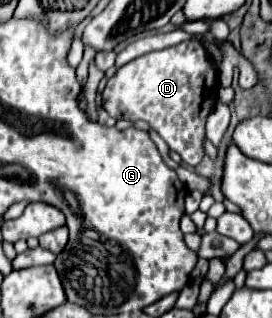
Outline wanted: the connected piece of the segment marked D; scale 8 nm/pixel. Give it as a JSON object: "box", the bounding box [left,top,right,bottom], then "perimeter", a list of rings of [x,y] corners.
{"box":[103,41,217,167],"perimeter":[[[185,41],[177,47],[141,55],[117,69],[103,89],[103,109],[115,119],[147,121],[169,149],[181,155],[185,165],[195,167],[205,155],[205,123],[215,109],[217,87],[217,69],[205,47],[199,41]]]}

